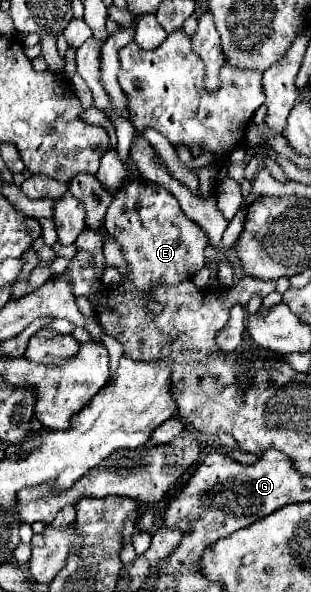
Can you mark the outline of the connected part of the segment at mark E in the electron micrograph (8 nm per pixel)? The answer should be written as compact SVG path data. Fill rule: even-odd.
M130 183L126 191L116 191L104 219L106 231L122 245L124 257L132 269L132 283L140 291L150 291L152 283L182 283L192 279L204 267L206 233L184 215L176 197L158 183Z

